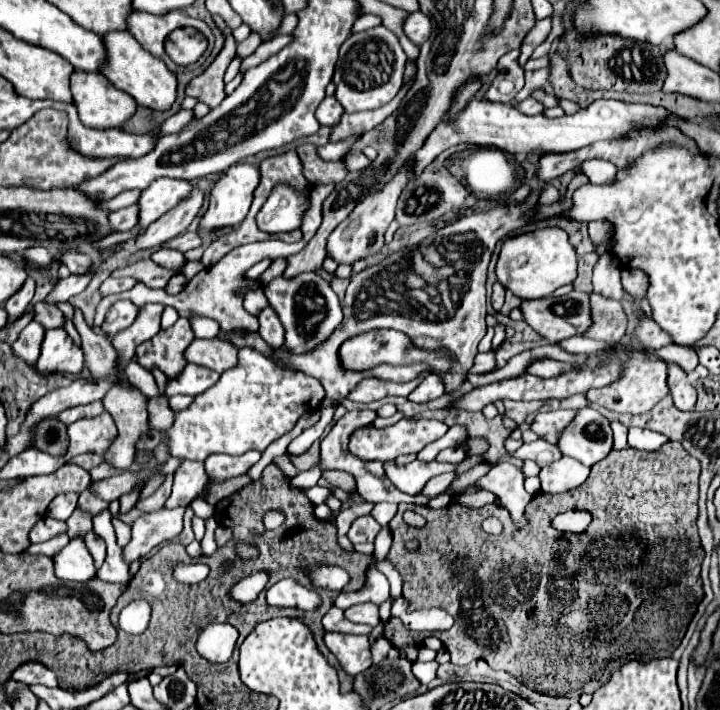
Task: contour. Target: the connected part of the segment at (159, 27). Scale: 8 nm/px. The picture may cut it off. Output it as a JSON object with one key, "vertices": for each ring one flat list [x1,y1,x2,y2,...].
{"vertices":[[135,11,131,13,129,21,127,21,127,31,141,43,143,49,147,49,153,57,159,57,167,63,167,67,173,71,173,73,179,73,181,69,175,67,171,63,171,59,165,55,165,37,177,29,177,27,197,27,199,31,207,31,207,37,211,39,211,47,213,47,213,33,211,33,211,27,205,23,205,21,199,21,199,19,193,19,193,17,185,17,185,13,181,11,175,11,175,13,167,13,167,17,155,17,151,13,141,13,141,11]]}

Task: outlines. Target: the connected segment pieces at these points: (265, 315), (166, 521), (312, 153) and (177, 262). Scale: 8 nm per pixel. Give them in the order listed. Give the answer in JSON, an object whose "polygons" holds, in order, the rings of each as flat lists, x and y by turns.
{"polygons":[[[265,307,263,313,259,313,259,335,269,347,279,347,285,341,285,327,279,321,279,315,275,309]],[[185,507,177,509,159,509,139,517,133,523,133,539,123,547,123,559,133,563,139,557,145,557,153,547,163,541,173,539,183,529]],[[301,145,297,147,299,157,303,157,303,175,307,177,307,181,311,181,313,185,319,183,339,183,347,177,347,167,341,161,323,161,317,155,317,147,315,145]],[[157,249,157,251,151,255,151,259,153,259,157,265,161,265,161,267,165,267,165,269,169,269,169,271,179,271,179,269,183,267,183,263,185,263,183,253,171,251,171,249]]]}

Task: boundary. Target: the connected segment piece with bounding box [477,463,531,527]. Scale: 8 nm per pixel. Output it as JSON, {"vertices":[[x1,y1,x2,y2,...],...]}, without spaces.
{"vertices":[[497,463,485,477,477,481,481,489,493,491,500,498,501,506,513,515,519,527,525,523,525,507,531,501,531,495,523,487,523,479,525,477,519,467,511,463]]}

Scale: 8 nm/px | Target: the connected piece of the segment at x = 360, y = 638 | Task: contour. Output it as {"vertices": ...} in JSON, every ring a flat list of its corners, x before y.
{"vertices":[[325,631,323,641,327,649,337,657,345,673,359,675,371,667,369,635,345,635,345,633]]}

